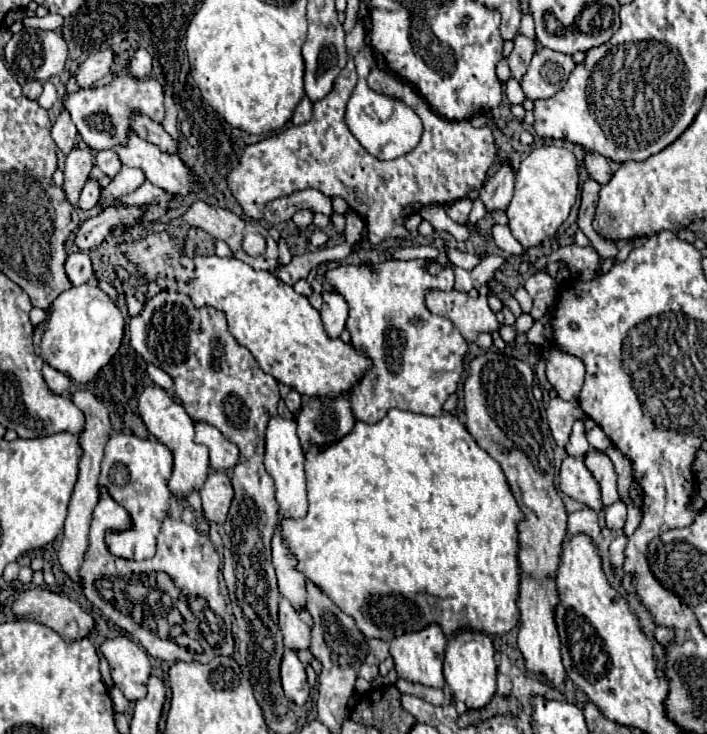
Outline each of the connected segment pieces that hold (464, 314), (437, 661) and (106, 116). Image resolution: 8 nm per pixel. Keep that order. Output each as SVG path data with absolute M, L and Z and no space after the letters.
M446 292L442 298L442 312L438 314L452 320L468 342L474 342L480 332L492 334L500 328L500 322L488 308L488 302L484 298L472 300L466 292Z
M438 624L428 626L422 632L412 632L398 636L390 642L390 656L394 658L394 670L398 672L400 678L414 682L414 684L424 684L430 688L444 688L444 676L442 676L442 662L444 662L444 648L448 640L444 632L440 630Z
M118 74L108 86L102 88L88 88L78 90L76 94L66 94L62 100L64 110L68 110L74 126L78 128L78 134L84 138L84 142L92 150L104 150L112 148L114 144L120 144L126 140L126 132L130 130L130 110L138 110L146 116L150 116L154 122L164 120L164 92L162 86L152 80L138 80L134 76L122 76Z

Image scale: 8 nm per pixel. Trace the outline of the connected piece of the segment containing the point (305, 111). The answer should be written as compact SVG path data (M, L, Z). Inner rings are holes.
M302 98L302 102L298 104L298 108L294 110L294 124L306 124L312 118L312 102L308 98Z

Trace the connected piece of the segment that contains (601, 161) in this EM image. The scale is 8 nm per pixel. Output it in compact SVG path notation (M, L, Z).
M586 150L586 158L584 158L584 166L588 170L588 174L598 180L602 186L608 184L608 180L612 178L612 172L610 172L610 164L604 156L592 152L592 150Z

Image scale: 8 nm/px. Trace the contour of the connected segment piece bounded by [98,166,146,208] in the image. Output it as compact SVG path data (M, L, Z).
M122 166L120 172L118 172L114 178L110 178L108 188L102 188L102 190L100 190L98 206L100 206L100 208L108 208L108 206L118 204L120 198L124 198L124 196L128 196L130 192L134 192L144 180L146 180L146 176L144 176L142 170L130 168L130 166Z

